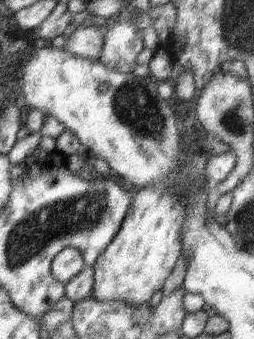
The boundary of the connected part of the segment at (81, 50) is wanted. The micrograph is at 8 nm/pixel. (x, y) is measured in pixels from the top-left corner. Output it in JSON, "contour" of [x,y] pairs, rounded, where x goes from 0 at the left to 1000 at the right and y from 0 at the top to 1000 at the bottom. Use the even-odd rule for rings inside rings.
{"contour":[[[315,74],[280,103],[256,106],[256,147],[311,162],[386,177],[413,106],[413,80],[382,74]]]}

